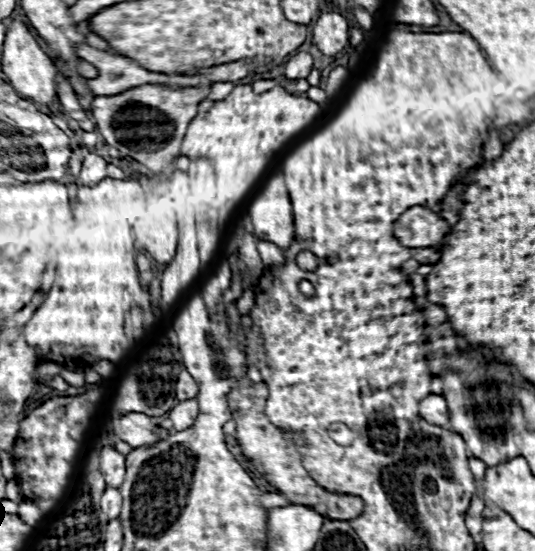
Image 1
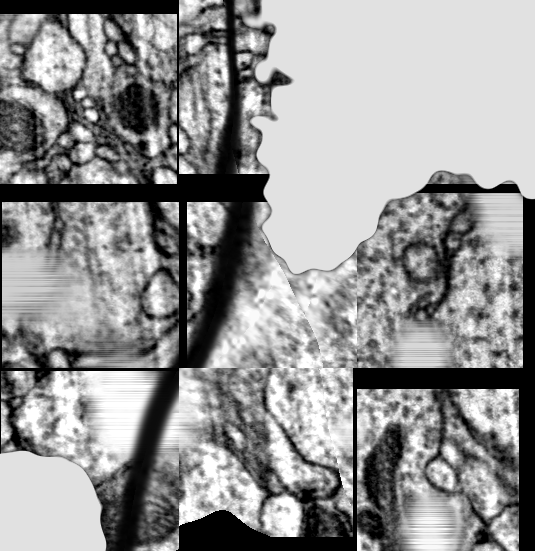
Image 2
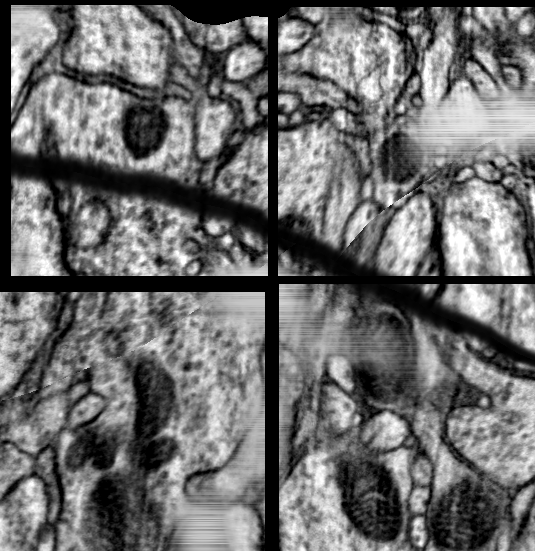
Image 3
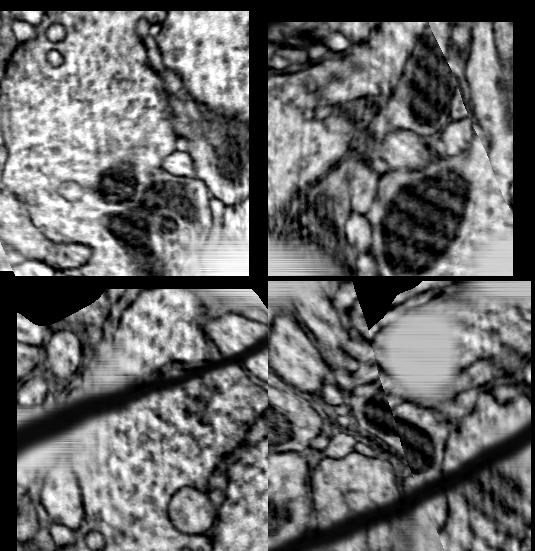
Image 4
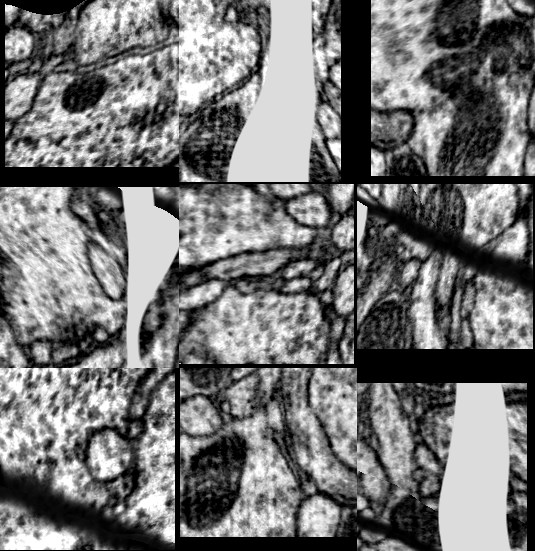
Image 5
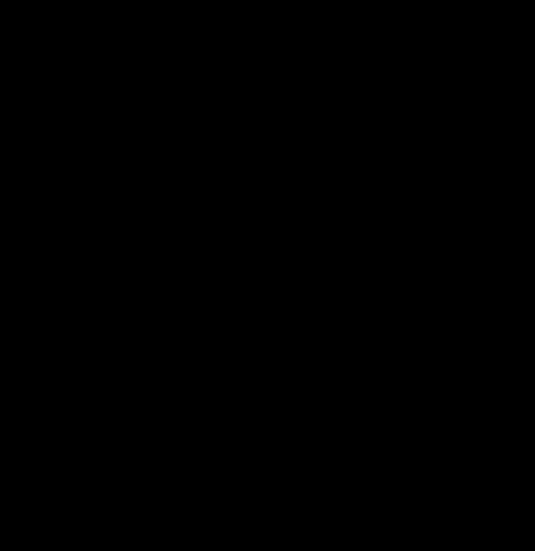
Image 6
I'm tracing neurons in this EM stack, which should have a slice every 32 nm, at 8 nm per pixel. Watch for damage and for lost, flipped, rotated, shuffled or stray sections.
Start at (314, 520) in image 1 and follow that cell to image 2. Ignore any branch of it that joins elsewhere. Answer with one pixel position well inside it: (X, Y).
(281, 513)

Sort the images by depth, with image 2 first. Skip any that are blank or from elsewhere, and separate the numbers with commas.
2, 3, 5, 4, 1

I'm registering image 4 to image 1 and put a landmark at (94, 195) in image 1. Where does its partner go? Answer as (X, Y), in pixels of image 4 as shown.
(338, 465)

